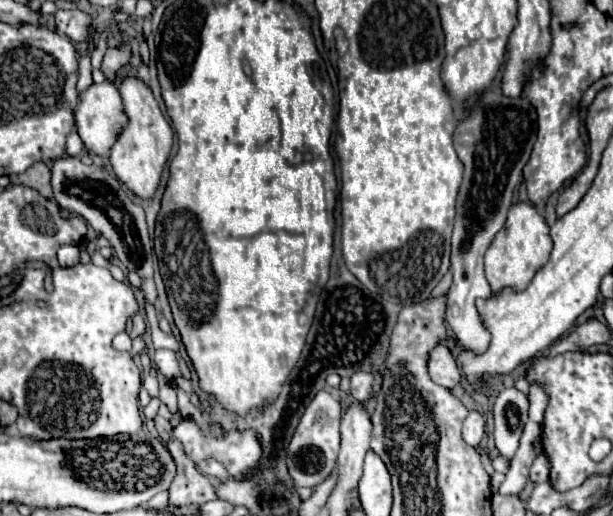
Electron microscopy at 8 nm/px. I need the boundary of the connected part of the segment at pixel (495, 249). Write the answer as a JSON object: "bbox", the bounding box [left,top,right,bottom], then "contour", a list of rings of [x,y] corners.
{"bbox":[484,202,552,292],"contour":[[[516,202],[510,206],[508,220],[504,228],[496,234],[492,246],[486,252],[484,264],[486,264],[486,278],[494,292],[498,292],[502,286],[510,286],[514,290],[524,290],[530,280],[534,278],[534,272],[546,264],[550,256],[552,240],[550,240],[550,228],[544,220],[544,216],[530,204],[530,202]]]}

